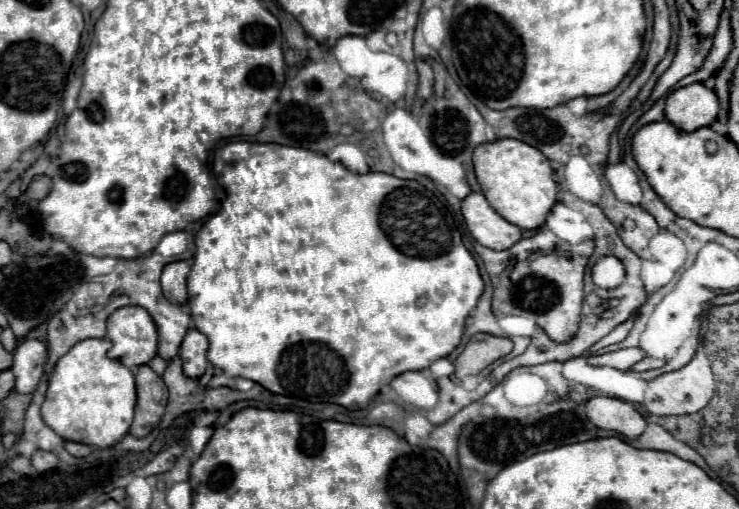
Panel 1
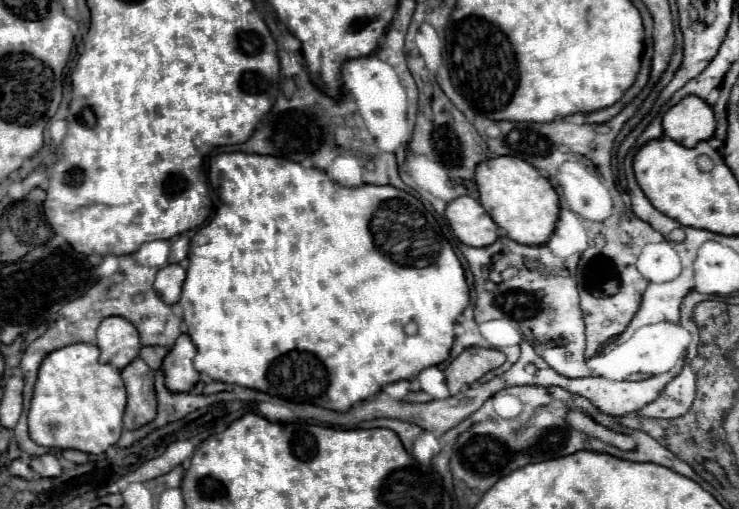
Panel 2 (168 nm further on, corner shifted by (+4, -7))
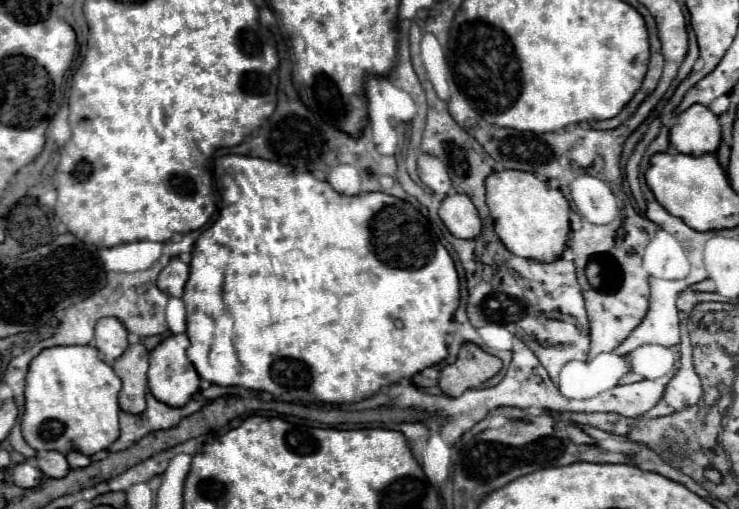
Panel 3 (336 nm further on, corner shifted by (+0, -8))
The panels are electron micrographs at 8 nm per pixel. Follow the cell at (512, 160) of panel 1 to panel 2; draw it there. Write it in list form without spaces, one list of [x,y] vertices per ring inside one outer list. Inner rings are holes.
[[[514,156],[486,160],[476,168],[476,184],[480,192],[480,204],[508,238],[528,246],[542,246],[548,242],[560,212],[558,194],[532,164],[526,164]]]

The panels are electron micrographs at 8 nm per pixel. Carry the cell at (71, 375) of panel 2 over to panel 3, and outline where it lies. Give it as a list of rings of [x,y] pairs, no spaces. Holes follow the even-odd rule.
[[[90,345],[50,347],[34,357],[26,375],[26,405],[22,415],[22,435],[36,451],[54,449],[62,455],[80,451],[94,455],[108,449],[118,437],[118,393],[120,377],[98,357]]]

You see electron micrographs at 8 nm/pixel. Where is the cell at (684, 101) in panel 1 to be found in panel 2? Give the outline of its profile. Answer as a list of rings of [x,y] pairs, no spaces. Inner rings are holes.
[[[686,96],[672,106],[662,120],[664,136],[680,146],[694,148],[698,142],[710,140],[716,130],[716,118],[712,108],[698,96]]]

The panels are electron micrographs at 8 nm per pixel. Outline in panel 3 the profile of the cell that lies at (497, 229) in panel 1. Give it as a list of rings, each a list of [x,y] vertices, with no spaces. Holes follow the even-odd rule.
[[[448,193],[438,211],[448,231],[458,239],[474,239],[482,233],[482,219],[470,197],[460,193]]]

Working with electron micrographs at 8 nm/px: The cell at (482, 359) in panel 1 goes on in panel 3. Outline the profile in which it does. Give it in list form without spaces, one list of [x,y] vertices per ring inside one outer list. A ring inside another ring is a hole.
[[[466,343],[456,363],[446,365],[440,373],[440,389],[450,397],[460,397],[466,389],[480,387],[486,379],[494,377],[502,369],[502,361],[478,345]]]

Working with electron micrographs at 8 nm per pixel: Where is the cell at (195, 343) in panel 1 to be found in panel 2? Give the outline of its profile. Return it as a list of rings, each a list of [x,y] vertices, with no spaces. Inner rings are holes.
[[[188,334],[178,336],[176,344],[162,360],[162,372],[166,380],[166,388],[170,392],[190,392],[192,386],[198,382],[198,372],[192,364],[196,348]]]

